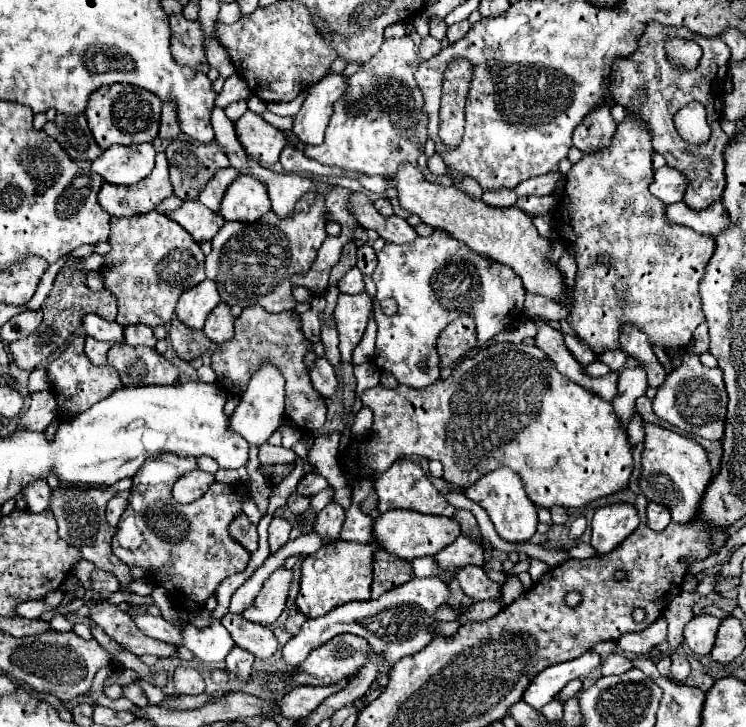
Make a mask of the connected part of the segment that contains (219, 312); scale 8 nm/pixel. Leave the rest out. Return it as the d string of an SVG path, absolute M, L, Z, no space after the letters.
M222 302L208 314L204 334L216 344L222 344L234 336L234 316L230 314L228 304Z

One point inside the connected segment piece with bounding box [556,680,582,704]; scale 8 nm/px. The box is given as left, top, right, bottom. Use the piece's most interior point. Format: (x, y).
(574, 687)

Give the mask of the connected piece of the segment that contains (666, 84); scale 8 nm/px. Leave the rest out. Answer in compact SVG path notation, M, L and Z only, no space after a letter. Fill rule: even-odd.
M648 22L644 34L640 36L636 52L632 52L626 58L618 58L610 72L612 100L624 106L628 114L634 116L638 122L646 124L652 136L654 152L662 154L670 168L676 168L678 172L686 176L688 188L684 194L684 202L694 210L708 208L710 202L722 196L726 186L724 150L730 144L730 138L722 132L720 118L722 118L722 96L724 96L724 78L728 74L728 64L730 64L730 48L726 46L722 38L700 38L698 34L692 34L692 32L660 32L660 24ZM668 38L686 38L686 40L698 42L702 46L702 58L698 66L692 70L686 70L686 68L678 68L670 64L666 48L664 48ZM692 100L704 104L708 124L712 128L712 136L704 144L686 142L678 134L672 122L674 114ZM706 160L710 160L712 166L706 166L704 164Z

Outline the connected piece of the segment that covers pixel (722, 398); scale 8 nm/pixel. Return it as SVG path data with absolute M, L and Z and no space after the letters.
M686 352L682 356L682 366L668 374L664 384L658 388L658 394L654 398L654 412L658 418L670 422L672 426L708 438L708 440L720 440L724 432L724 420L726 420L726 390L722 380L720 368L704 368L696 354Z

